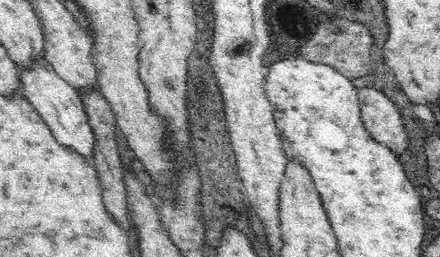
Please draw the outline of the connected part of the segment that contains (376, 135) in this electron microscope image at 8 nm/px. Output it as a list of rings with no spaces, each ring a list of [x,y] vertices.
[[[365,87],[359,89],[358,102],[361,105],[362,121],[369,135],[373,139],[381,139],[377,142],[383,143],[383,146],[388,147],[393,153],[397,151],[397,155],[407,151],[407,132],[403,129],[403,119],[395,109],[393,101],[377,89]]]

